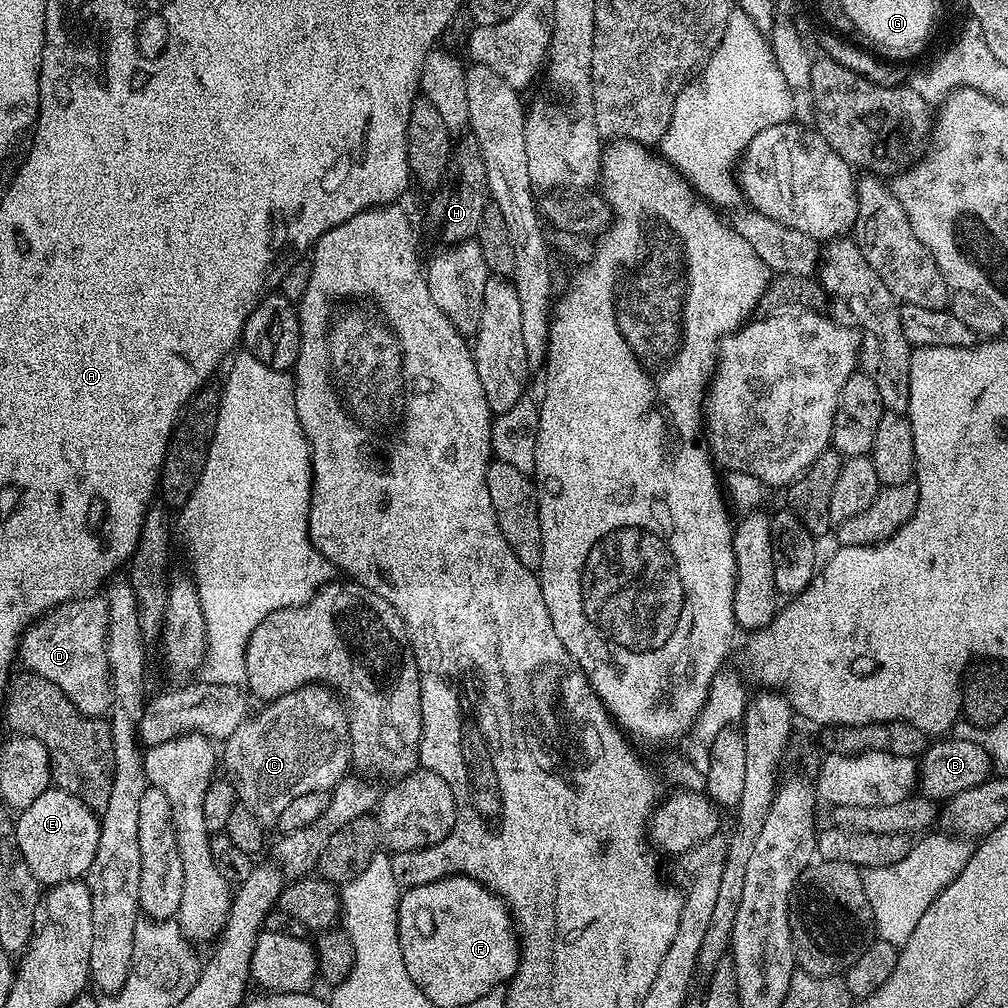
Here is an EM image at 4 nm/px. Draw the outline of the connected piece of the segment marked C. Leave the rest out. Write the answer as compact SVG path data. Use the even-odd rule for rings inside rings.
M308 684L305 688L299 688L290 694L280 696L277 700L273 700L267 706L261 708L264 709L257 716L255 713L245 724L238 726L238 730L234 730L234 734L230 734L228 740L223 741L222 764L223 767L224 764L228 767L229 773L227 772L227 775L232 783L236 785L236 795L239 803L248 807L257 816L262 825L269 826L269 824L275 825L279 821L282 810L286 810L286 806L290 806L290 802L294 802L294 798L302 798L302 794L328 792L337 782L344 779L349 771L352 758L352 735L348 732L348 713L339 695L322 684Z

